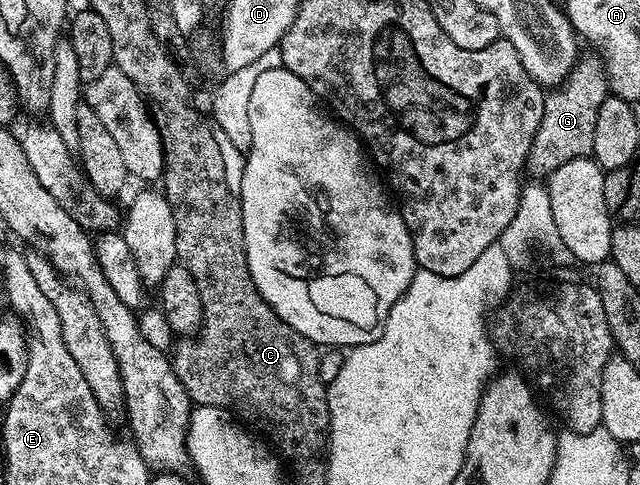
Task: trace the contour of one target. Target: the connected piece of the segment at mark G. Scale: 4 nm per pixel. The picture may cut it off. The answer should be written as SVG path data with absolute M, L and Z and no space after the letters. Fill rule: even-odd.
M582 53L560 86L545 94L543 116L529 149L527 170L548 176L572 158L592 155L597 109L611 94L604 61L596 53Z

